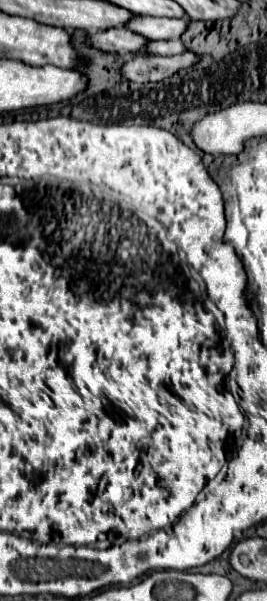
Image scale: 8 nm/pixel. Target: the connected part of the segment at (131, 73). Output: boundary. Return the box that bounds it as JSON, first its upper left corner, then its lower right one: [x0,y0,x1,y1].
[122,51,196,83]

